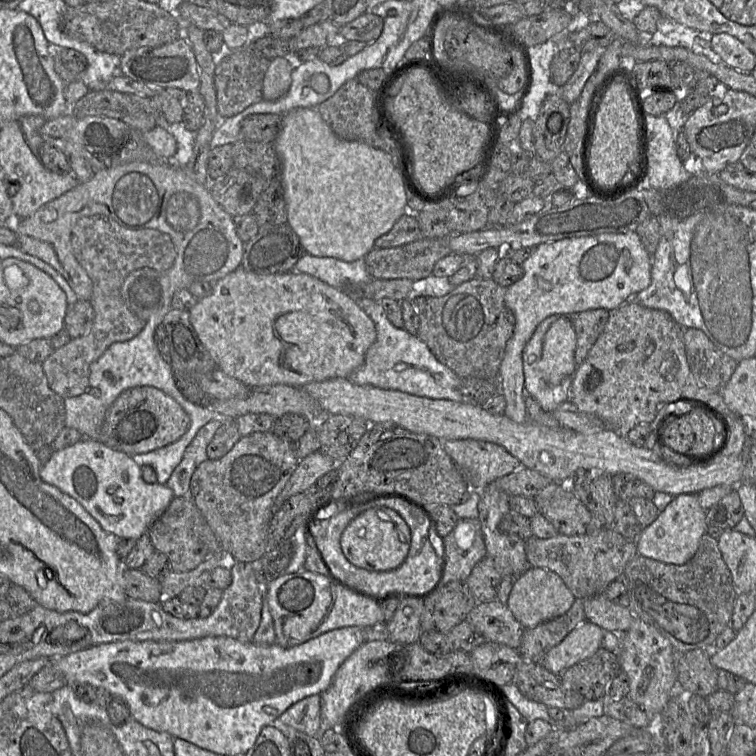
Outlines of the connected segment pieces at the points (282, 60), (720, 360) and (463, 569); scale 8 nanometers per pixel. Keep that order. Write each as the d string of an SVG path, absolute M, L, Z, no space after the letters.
M277 57L269 61L263 79L262 98L266 101L276 101L288 92L296 62L291 57Z
M683 330L686 358L692 374L707 388L722 391L738 362L719 350L703 331Z
M459 519L444 539L443 584L466 582L473 568L486 558L486 547L479 519Z

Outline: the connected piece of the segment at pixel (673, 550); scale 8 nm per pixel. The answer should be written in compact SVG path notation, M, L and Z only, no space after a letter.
M693 493L679 494L659 512L657 518L644 527L635 544L638 554L660 562L683 565L696 553L702 536L707 532L706 512Z

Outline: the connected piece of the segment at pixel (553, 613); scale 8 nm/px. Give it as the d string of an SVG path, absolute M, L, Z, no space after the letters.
M529 567L515 578L506 606L524 629L531 629L564 615L574 601L574 595L556 573L543 568Z

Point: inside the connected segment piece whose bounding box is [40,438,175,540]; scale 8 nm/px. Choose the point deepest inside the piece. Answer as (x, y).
(108, 483)

